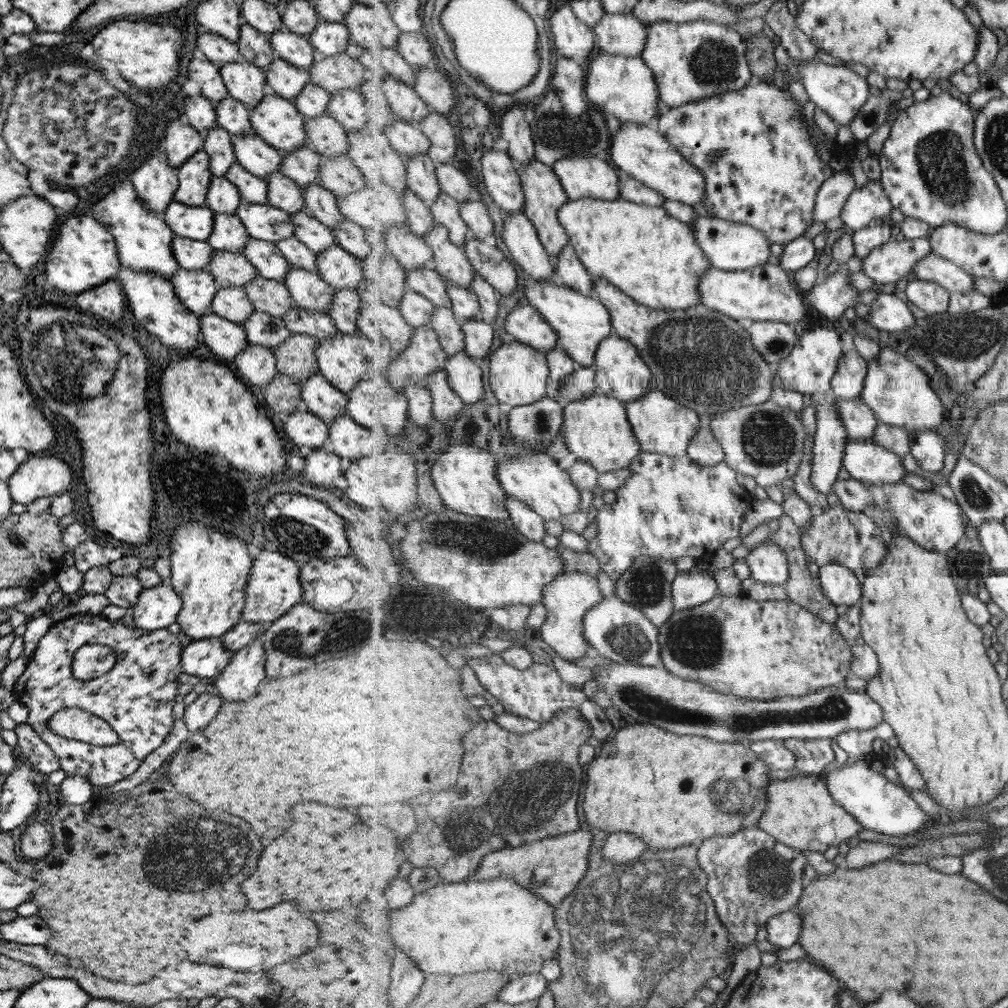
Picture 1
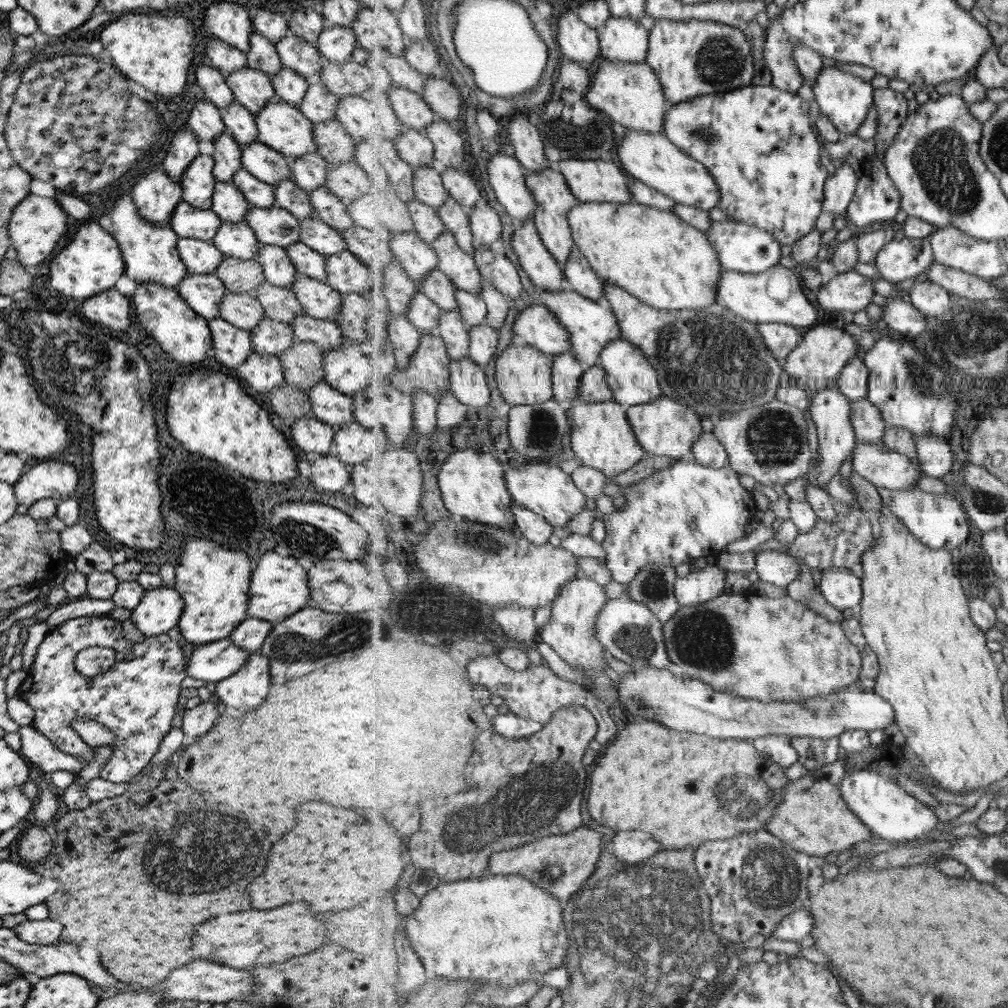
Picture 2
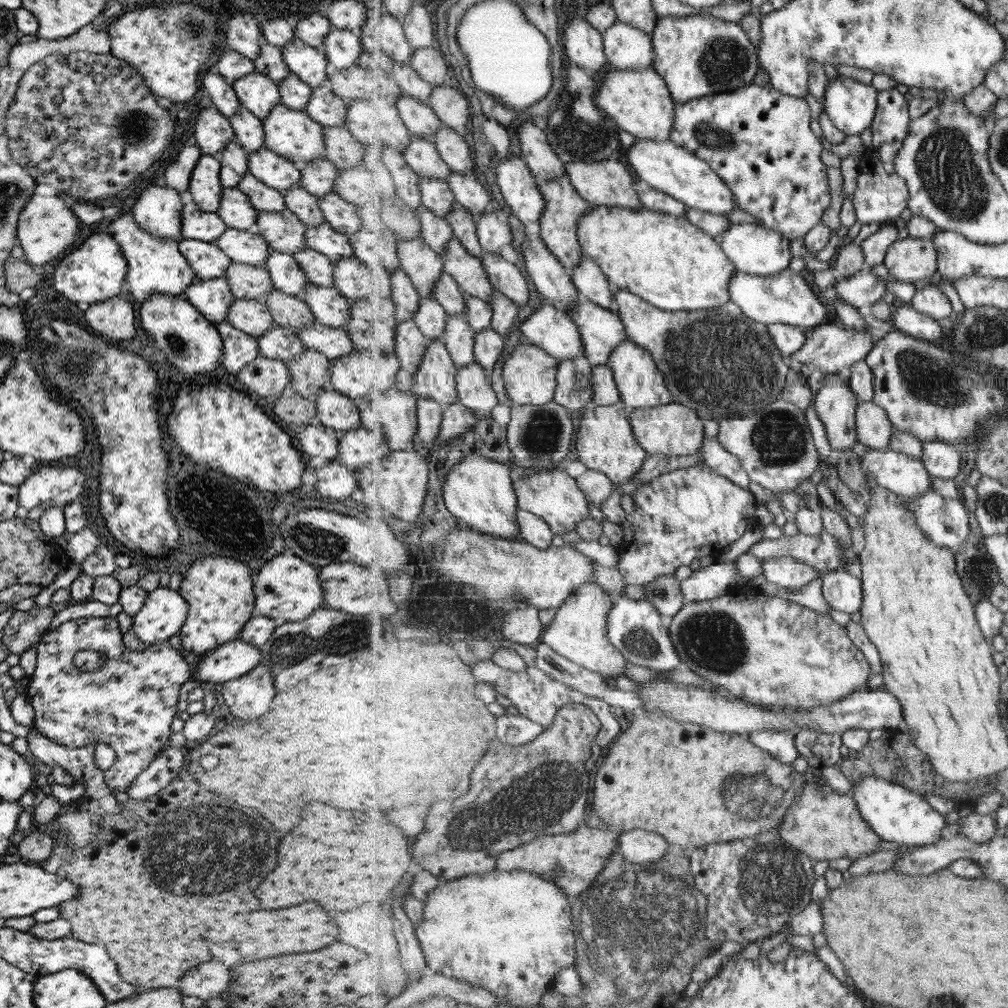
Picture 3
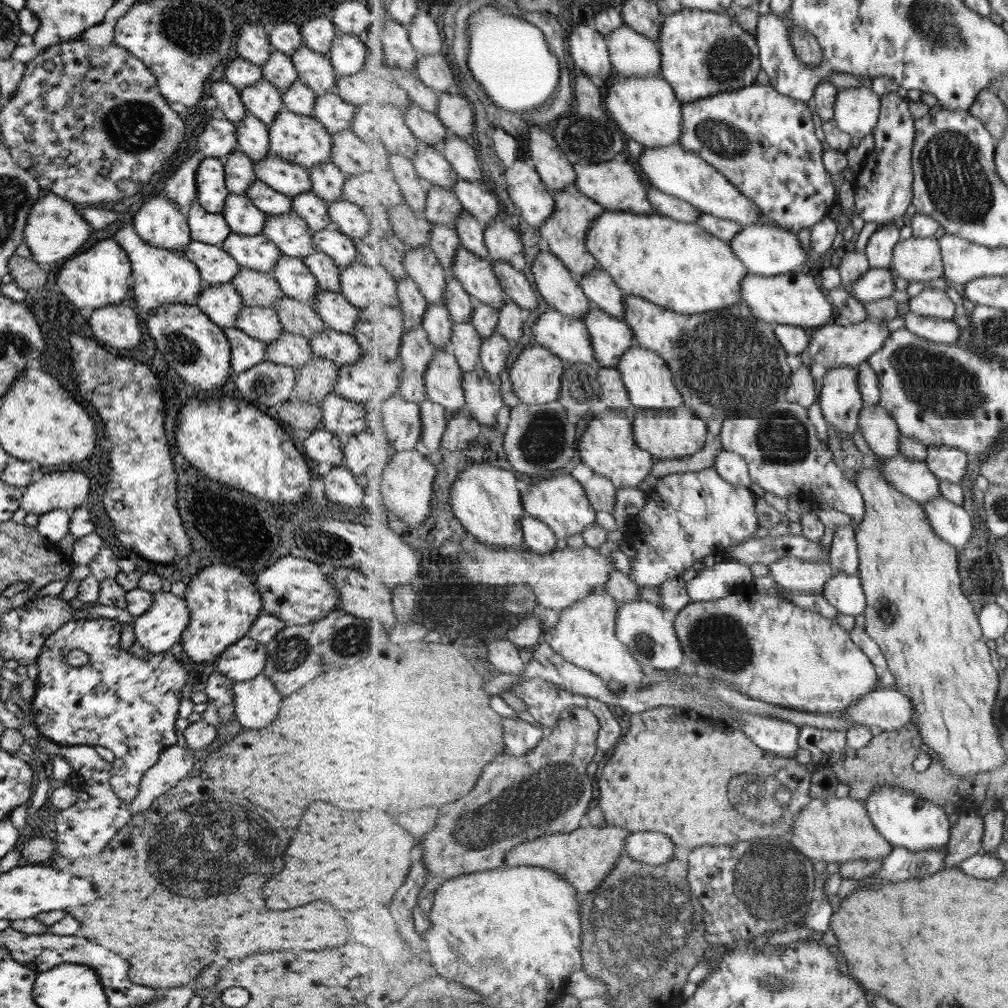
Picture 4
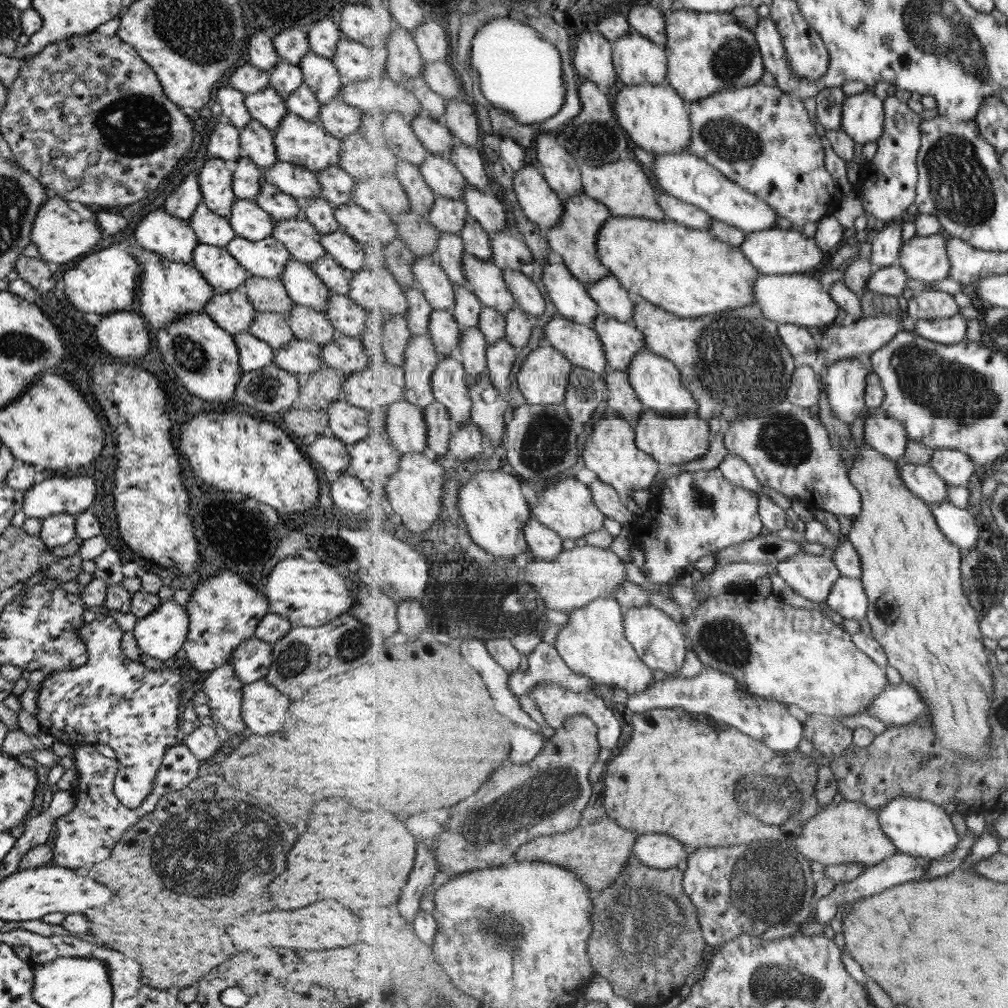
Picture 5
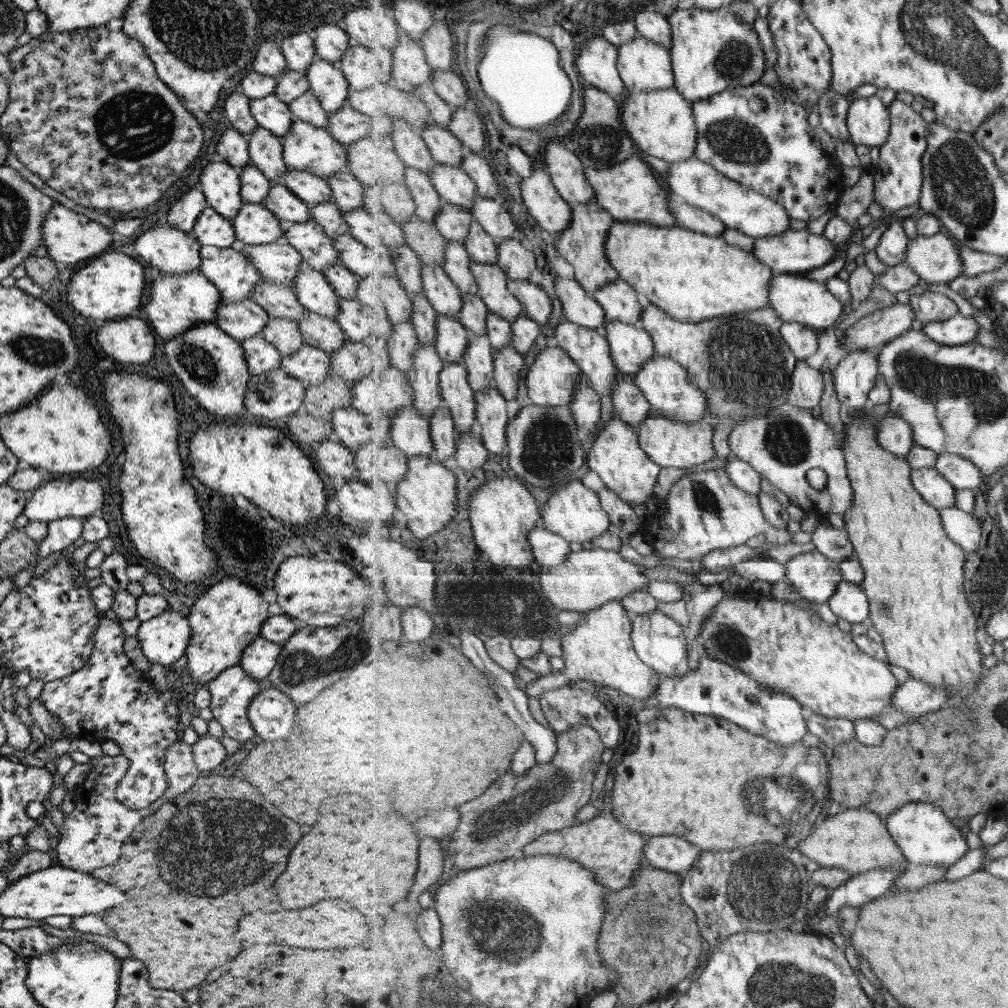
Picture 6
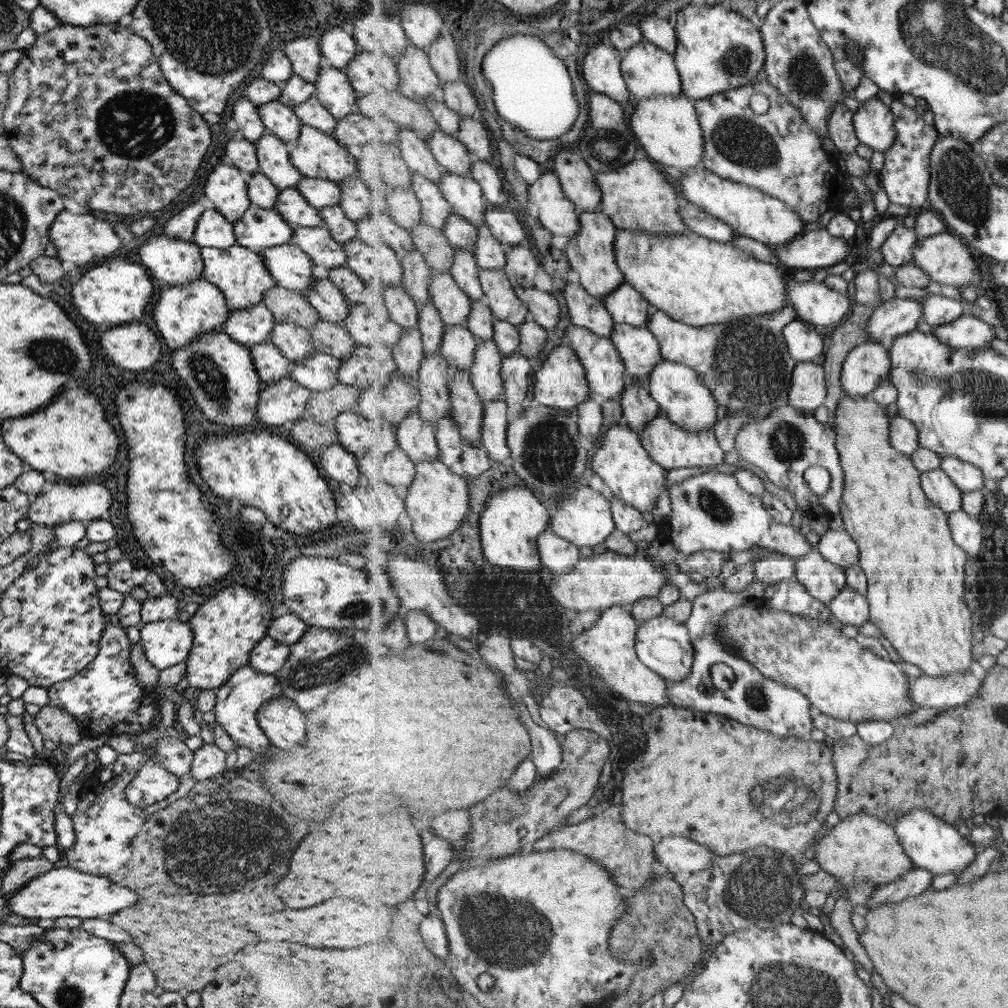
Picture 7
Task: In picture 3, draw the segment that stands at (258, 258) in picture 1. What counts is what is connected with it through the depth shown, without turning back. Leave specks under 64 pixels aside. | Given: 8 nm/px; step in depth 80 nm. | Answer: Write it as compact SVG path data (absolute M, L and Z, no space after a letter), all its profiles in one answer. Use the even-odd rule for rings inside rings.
M269 248L263 266L266 267L274 290L291 296L301 296L308 282L305 273L299 269L299 265L290 254Z

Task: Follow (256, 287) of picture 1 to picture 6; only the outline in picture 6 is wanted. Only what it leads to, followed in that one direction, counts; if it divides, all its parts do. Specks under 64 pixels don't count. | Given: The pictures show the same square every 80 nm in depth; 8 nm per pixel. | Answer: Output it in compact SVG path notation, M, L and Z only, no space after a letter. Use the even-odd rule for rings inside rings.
M307 311L296 323L305 344L327 354L339 350L348 341L334 319Z

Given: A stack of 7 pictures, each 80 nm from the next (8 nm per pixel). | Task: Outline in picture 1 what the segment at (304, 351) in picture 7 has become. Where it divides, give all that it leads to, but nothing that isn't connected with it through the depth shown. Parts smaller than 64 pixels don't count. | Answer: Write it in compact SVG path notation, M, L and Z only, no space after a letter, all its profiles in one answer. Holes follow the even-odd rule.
M220 288L211 298L211 313L242 326L242 322L255 312L242 288Z

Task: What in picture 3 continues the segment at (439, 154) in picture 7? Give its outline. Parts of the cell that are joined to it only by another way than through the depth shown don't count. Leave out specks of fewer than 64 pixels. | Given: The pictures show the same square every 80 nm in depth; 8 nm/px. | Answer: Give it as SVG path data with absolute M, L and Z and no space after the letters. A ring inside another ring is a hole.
M403 94L395 104L403 122L413 136L432 140L438 128L443 126L442 120L432 110L432 107L423 104L418 98Z

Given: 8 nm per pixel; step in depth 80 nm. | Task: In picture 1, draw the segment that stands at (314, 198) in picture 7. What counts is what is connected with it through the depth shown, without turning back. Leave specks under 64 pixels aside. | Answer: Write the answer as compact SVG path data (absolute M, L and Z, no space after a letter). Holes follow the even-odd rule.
M255 133L230 135L230 143L236 163L249 174L265 180L267 175L278 172L282 161L281 153L263 142Z

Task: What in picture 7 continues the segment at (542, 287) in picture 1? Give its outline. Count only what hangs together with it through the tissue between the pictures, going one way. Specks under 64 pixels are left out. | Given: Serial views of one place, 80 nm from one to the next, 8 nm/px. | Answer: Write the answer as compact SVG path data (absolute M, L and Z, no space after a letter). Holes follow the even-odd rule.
M615 323L613 343L626 366L626 372L634 384L645 385L655 366L663 362L659 340L647 327Z

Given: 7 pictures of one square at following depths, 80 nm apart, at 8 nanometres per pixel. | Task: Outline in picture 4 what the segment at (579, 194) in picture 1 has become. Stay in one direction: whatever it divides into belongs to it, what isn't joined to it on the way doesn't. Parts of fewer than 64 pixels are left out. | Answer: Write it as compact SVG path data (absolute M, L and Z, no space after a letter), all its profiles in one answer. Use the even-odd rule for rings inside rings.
M621 158L596 165L577 163L574 167L578 173L578 180L575 184L583 194L602 204L605 208L611 211L625 211L633 214L652 215L657 212L653 202L649 199L649 194L647 194L649 182L639 171L636 164L629 163Z

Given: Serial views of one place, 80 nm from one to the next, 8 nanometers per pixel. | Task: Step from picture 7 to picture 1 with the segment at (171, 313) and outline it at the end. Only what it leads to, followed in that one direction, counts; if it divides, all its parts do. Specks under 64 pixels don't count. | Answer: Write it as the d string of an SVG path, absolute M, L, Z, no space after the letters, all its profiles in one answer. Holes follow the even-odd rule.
M125 177L111 188L109 192L89 206L90 216L103 225L114 238L116 255L120 266L129 267L129 270L143 270L153 272L159 278L170 281L175 270L179 270L178 264L172 257L171 229L166 225L161 214L152 213L137 198L130 177Z

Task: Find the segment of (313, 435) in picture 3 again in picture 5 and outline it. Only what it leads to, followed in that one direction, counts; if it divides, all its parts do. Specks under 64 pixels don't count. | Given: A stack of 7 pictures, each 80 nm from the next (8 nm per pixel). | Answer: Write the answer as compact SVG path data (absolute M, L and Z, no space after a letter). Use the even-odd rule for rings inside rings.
M318 435L311 444L307 445L307 458L315 460L323 470L331 470L340 475L348 472L347 447L333 436Z

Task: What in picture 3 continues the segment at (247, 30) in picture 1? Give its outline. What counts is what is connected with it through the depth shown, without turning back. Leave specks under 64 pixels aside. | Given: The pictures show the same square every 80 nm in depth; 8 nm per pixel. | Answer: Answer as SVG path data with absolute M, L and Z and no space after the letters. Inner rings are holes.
M262 36L258 38L258 47L258 55L251 61L255 72L264 74L275 84L291 74L280 49L270 45Z

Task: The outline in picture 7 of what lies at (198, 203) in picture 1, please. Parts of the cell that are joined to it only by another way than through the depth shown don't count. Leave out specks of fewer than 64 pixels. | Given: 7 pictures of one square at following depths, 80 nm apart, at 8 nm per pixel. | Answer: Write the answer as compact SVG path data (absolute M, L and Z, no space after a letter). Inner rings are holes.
M224 160L215 165L213 170L207 174L205 184L203 183L203 192L207 200L211 200L211 202L213 202L213 208L231 224L233 224L250 205L246 193L247 176L245 172L235 168Z

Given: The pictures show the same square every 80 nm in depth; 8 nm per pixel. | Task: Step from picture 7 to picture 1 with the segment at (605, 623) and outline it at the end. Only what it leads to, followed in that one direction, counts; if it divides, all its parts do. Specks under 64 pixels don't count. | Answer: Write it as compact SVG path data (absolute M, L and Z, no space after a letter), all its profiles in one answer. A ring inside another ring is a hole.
M570 572L558 574L553 582L546 584L542 604L546 608L546 619L538 634L550 648L565 660L575 660L589 656L590 644L584 635L586 614L604 599L599 588L599 580L589 573Z

